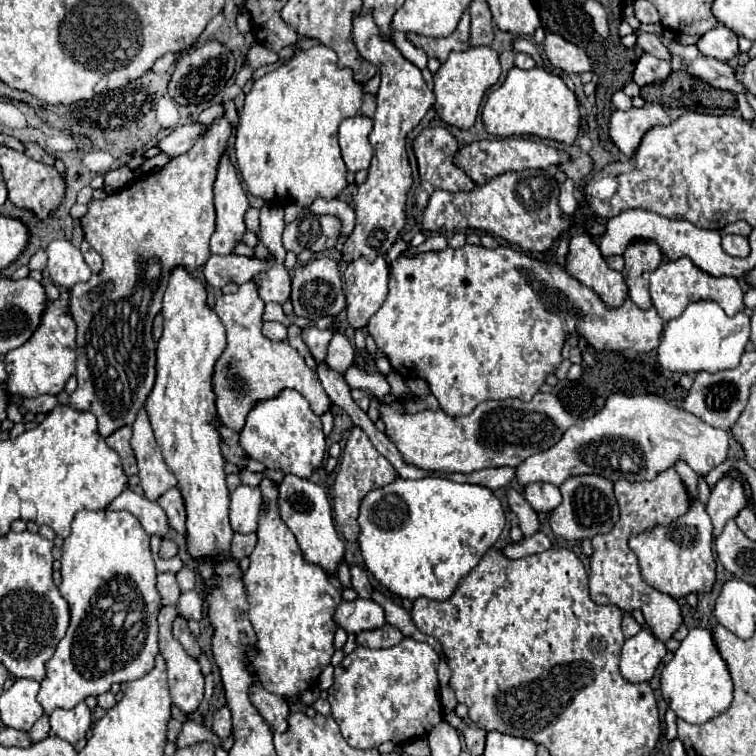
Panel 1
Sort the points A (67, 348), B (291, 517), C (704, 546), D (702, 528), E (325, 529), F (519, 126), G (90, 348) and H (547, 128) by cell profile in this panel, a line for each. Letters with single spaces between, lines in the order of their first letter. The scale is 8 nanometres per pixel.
A
B E
C D
F H
G

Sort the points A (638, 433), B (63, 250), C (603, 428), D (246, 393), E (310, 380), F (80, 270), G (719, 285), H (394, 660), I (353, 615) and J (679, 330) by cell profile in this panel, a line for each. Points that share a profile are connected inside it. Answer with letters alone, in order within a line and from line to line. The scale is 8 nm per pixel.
A C
B F
D E
G
H
I
J

